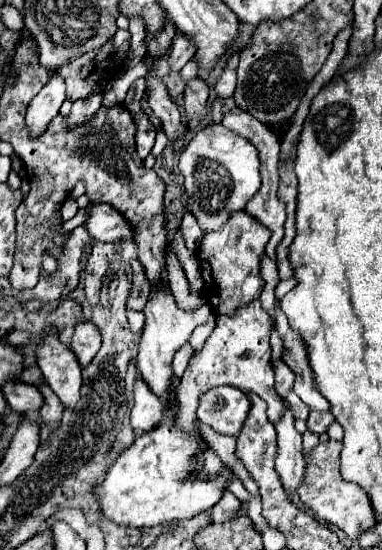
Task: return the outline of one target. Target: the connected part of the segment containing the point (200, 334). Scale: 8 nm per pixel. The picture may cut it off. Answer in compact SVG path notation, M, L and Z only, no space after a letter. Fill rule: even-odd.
M212 314L209 321L195 328L189 340L194 352L199 352L201 350L201 348L204 346L205 340L211 334L215 326L216 316Z

